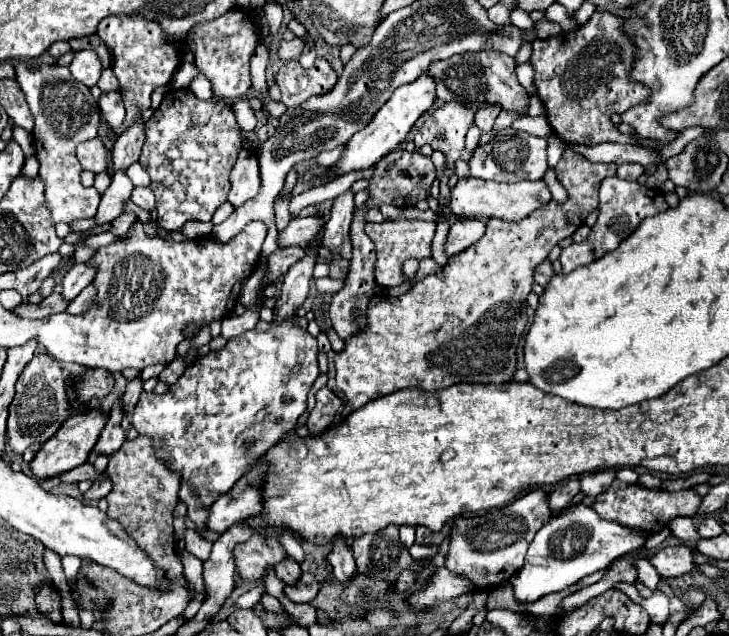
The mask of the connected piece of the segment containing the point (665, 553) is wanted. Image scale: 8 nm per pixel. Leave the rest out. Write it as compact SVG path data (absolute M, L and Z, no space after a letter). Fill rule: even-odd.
M673 545L673 547L663 547L657 553L651 555L649 563L657 569L657 573L663 579L669 577L679 577L685 575L693 569L693 553L687 545Z

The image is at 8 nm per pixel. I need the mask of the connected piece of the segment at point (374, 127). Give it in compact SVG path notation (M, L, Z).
M421 75L417 81L407 83L401 89L397 89L397 93L393 93L393 97L375 113L371 123L363 131L357 131L353 135L353 139L349 141L341 161L331 169L331 173L345 175L345 173L351 173L351 171L373 167L387 153L395 151L399 147L399 143L405 141L405 137L411 131L411 127L415 125L415 121L425 111L429 111L433 107L433 103L435 103L435 79L431 75Z

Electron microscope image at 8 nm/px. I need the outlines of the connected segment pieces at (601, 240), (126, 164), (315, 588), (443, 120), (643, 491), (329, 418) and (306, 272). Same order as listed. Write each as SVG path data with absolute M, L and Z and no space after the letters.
M607 177L601 183L599 199L601 199L599 217L597 217L597 223L591 227L589 237L585 241L573 243L573 245L569 245L561 251L559 259L563 263L563 273L571 273L571 271L575 271L583 265L589 265L589 263L601 259L605 253L617 249L619 243L625 237L629 237L645 217L661 213L661 211L667 209L667 203L665 203L661 191L647 189L647 187L639 185L637 181L625 181L625 179L619 179L619 177Z
M137 117L137 121L133 123L133 129L127 129L117 145L111 149L111 167L113 171L127 171L133 163L139 161L141 155L141 147L145 141L145 129L141 123L141 117Z
M303 573L301 581L295 587L285 587L285 593L299 603L309 603L317 593L319 593L319 581L315 579L313 573Z
M453 101L449 105L443 105L441 109L435 109L425 121L425 125L415 135L417 149L421 145L431 145L433 149L445 153L446 169L445 177L440 181L439 203L445 206L450 198L449 177L455 173L455 161L461 157L465 149L465 135L467 129L473 125L475 111L463 107L461 103Z
M615 479L613 485L595 499L593 509L603 519L617 521L617 523L623 523L623 525L633 527L633 529L641 529L645 533L655 533L655 531L663 529L673 517L679 517L679 515L695 517L699 505L701 505L701 495L693 489L679 491L679 493L653 491L653 489L647 489L639 483L623 483L619 479Z
M329 387L319 389L317 395L315 395L315 401L317 403L315 403L315 407L313 407L313 411L309 413L309 419L307 419L307 427L309 427L311 435L319 435L325 429L329 429L335 421L339 407L343 405L343 401Z
M319 231L317 239L307 243L305 247L305 257L299 259L283 277L283 285L281 285L281 295L277 299L275 305L275 321L283 321L289 317L295 317L297 307L301 307L301 303L307 299L309 295L309 283L313 277L313 267L319 259L319 247L321 247L321 239L323 239L323 231Z

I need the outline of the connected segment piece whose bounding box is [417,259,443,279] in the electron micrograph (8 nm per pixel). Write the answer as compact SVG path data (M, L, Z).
M423 259L421 261L421 265L419 265L419 275L417 275L417 279L423 275L431 275L431 273L439 273L443 267L437 263L437 261L433 261L433 259Z

